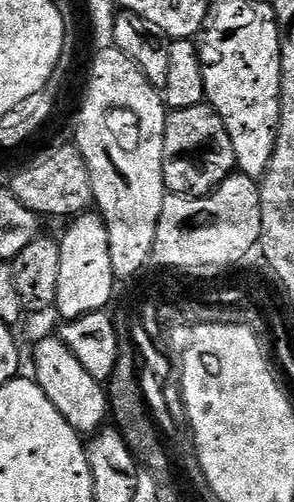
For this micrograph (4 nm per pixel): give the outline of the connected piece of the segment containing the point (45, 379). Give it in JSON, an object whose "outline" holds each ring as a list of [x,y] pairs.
{"outline":[[[60,336],[45,337],[36,345],[33,367],[35,382],[75,431],[81,435],[91,435],[104,426],[110,410],[106,388],[81,365]]]}

